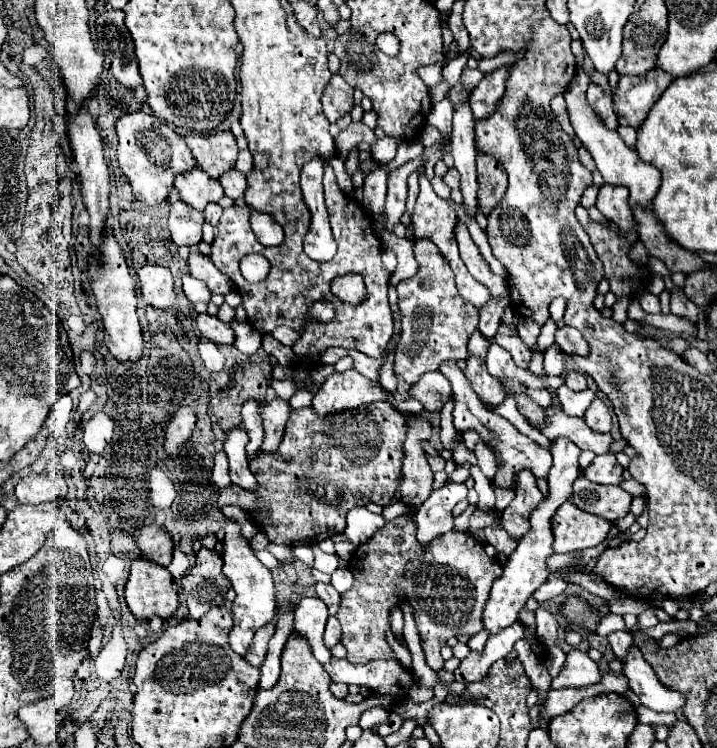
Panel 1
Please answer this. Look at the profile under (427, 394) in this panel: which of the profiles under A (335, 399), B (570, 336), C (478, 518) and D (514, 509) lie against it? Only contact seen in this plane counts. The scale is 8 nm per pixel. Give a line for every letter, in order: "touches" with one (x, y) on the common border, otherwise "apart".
A: touches (419, 402)
B: apart
C: apart
D: apart

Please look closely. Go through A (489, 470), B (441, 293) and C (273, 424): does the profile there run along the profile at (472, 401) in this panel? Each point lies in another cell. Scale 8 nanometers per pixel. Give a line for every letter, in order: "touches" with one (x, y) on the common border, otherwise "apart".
A: touches (489, 446)
B: touches (446, 362)
C: apart

